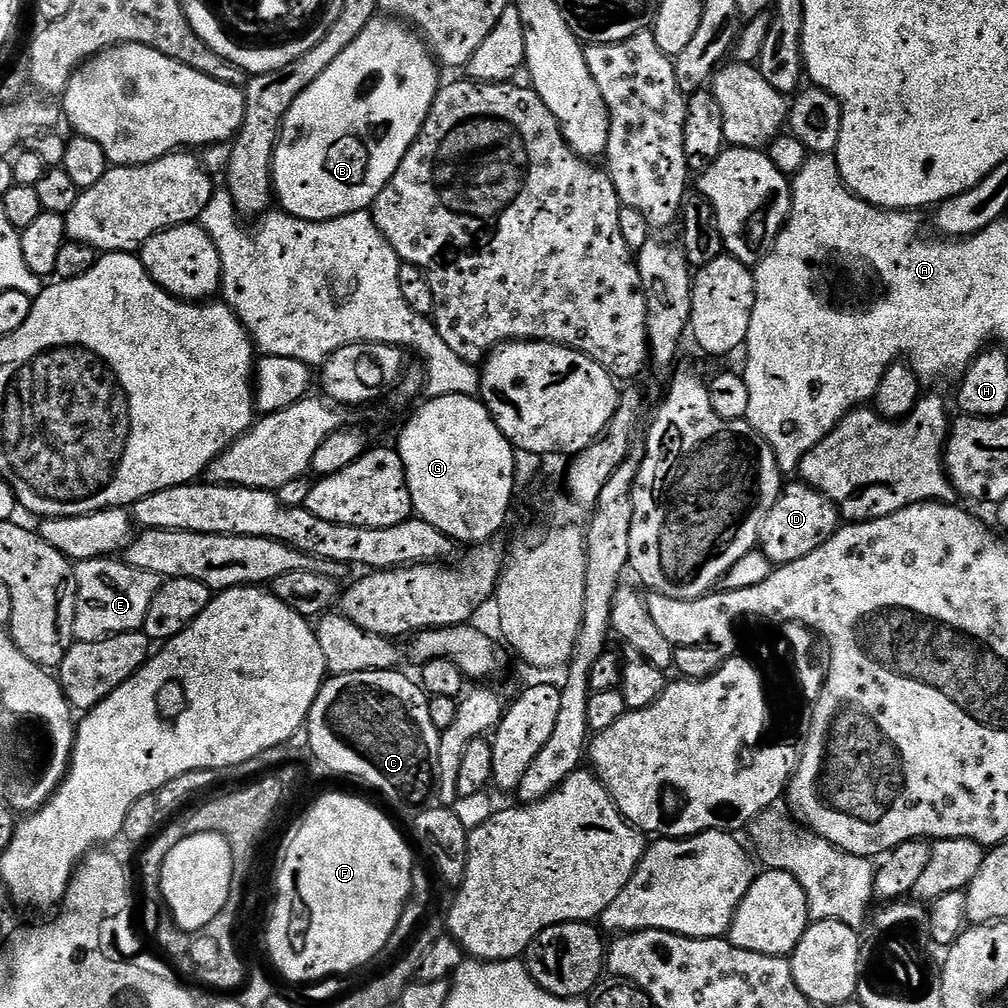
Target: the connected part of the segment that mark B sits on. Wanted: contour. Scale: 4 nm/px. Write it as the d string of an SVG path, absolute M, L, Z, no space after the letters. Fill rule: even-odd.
M377 18L371 20L366 26L366 30L362 30L362 34L358 34L358 38L354 38L354 42L350 42L350 46L346 46L346 50L342 50L339 58L330 66L326 66L326 70L322 70L322 74L318 74L318 78L314 78L314 82L310 82L310 86L306 86L306 90L302 90L302 94L298 94L294 106L290 106L290 110L282 122L272 159L272 190L279 207L294 218L303 220L333 220L342 218L346 214L371 209L372 203L376 201L378 194L382 194L386 182L390 182L394 170L398 170L402 158L406 158L410 146L418 138L418 134L430 114L434 98L442 87L440 75L442 75L441 69L428 45L403 19Z

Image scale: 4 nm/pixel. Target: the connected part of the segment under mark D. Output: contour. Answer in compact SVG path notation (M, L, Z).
M795 482L785 483L780 496L774 502L770 514L766 514L766 522L762 522L758 551L766 554L773 566L798 562L798 558L806 558L806 554L818 550L822 542L826 542L841 527L840 509L830 498L826 498L809 484Z

